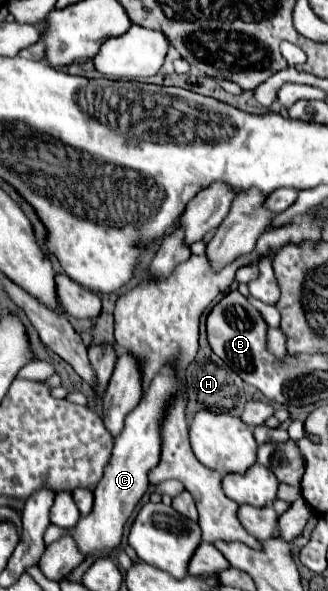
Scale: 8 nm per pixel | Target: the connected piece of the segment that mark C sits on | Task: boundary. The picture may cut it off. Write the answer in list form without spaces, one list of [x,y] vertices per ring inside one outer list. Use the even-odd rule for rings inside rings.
[[[162,369],[158,373],[158,377],[154,377],[154,381],[150,383],[148,391],[144,393],[140,405],[126,417],[124,431],[114,439],[112,459],[110,459],[108,467],[104,469],[102,481],[94,489],[94,507],[92,507],[90,515],[82,517],[78,521],[78,525],[74,525],[70,531],[62,531],[60,527],[50,525],[46,529],[46,535],[44,535],[46,546],[58,541],[60,537],[68,535],[78,545],[78,551],[82,553],[84,561],[94,559],[96,553],[106,553],[106,557],[110,557],[114,551],[118,551],[120,541],[122,541],[122,533],[124,533],[124,523],[128,521],[136,503],[142,499],[142,495],[148,489],[148,477],[146,475],[160,461],[158,421],[162,419],[162,409],[166,407],[168,399],[174,393],[178,393],[178,389],[180,389],[180,381],[178,381],[178,377],[174,375],[172,369]],[[144,399],[150,399],[150,433],[148,435],[144,433]]]

